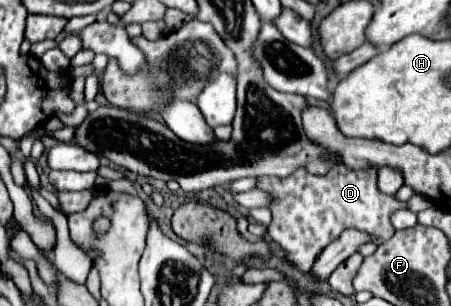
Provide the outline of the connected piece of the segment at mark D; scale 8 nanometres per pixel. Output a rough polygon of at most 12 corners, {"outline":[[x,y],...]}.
{"outline":[[378,168],[260,176],[268,238],[306,274],[354,228],[380,246],[408,208],[378,190]]}

